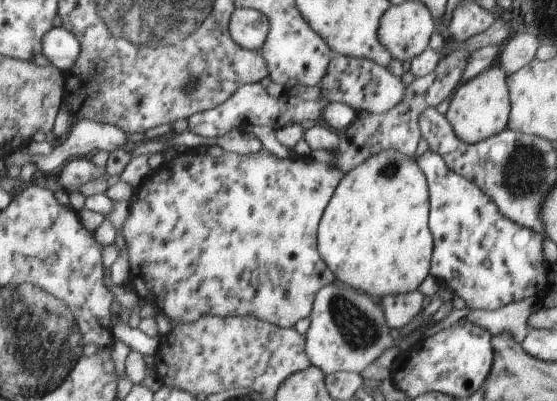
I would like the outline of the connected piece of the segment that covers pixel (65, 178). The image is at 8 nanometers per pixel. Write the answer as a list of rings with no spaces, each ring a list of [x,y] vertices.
[[[85,157],[73,158],[65,165],[59,174],[60,186],[70,196],[70,206],[77,212],[85,209],[86,197],[81,193],[81,186],[91,180],[107,176],[105,167],[99,168]]]

